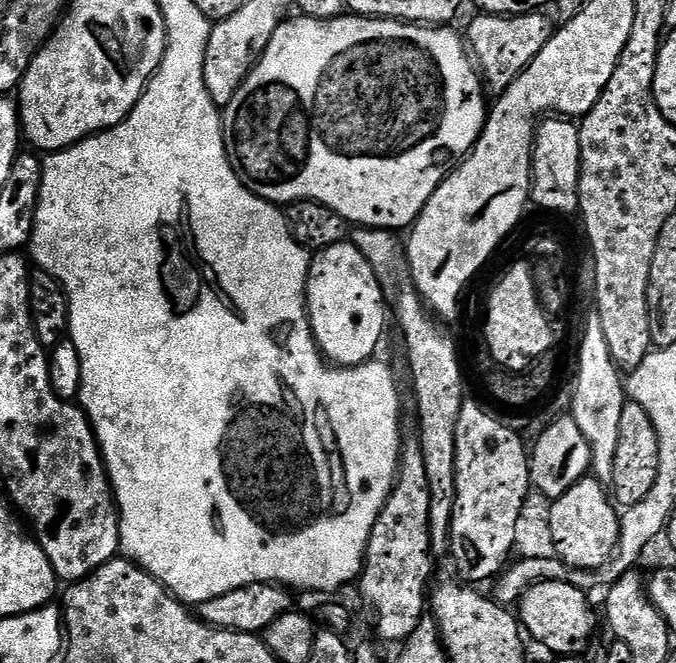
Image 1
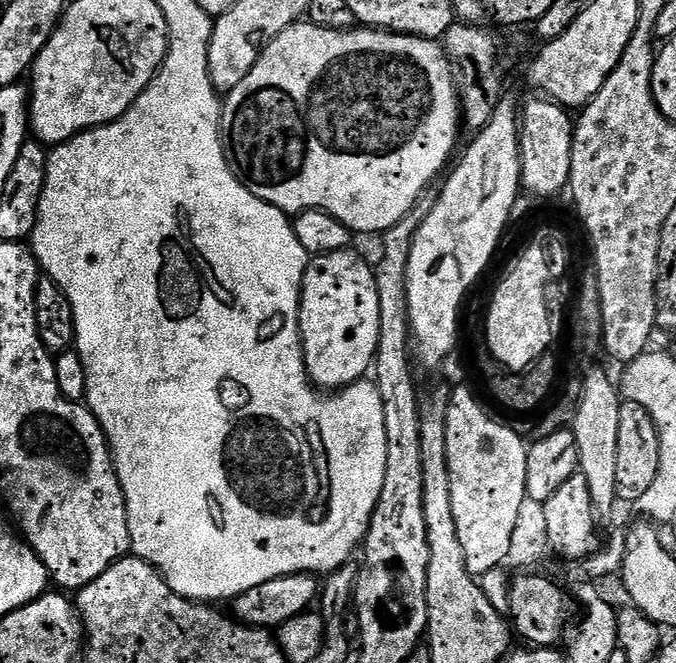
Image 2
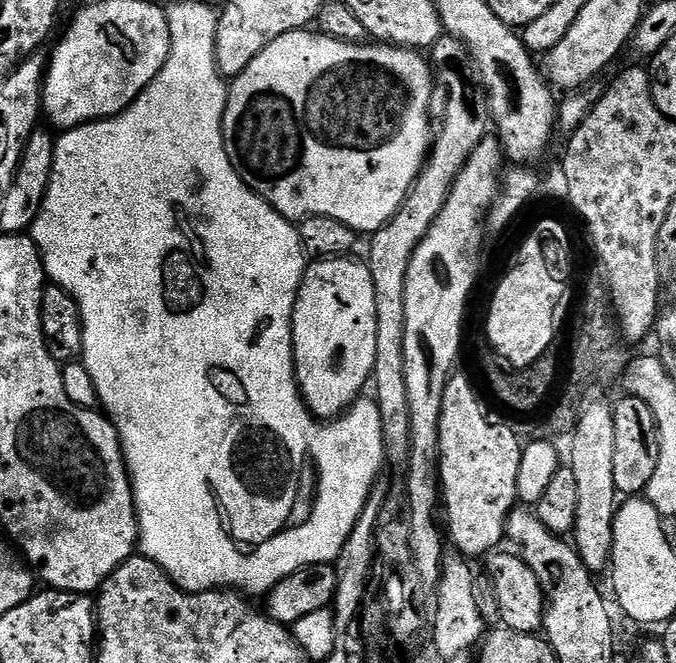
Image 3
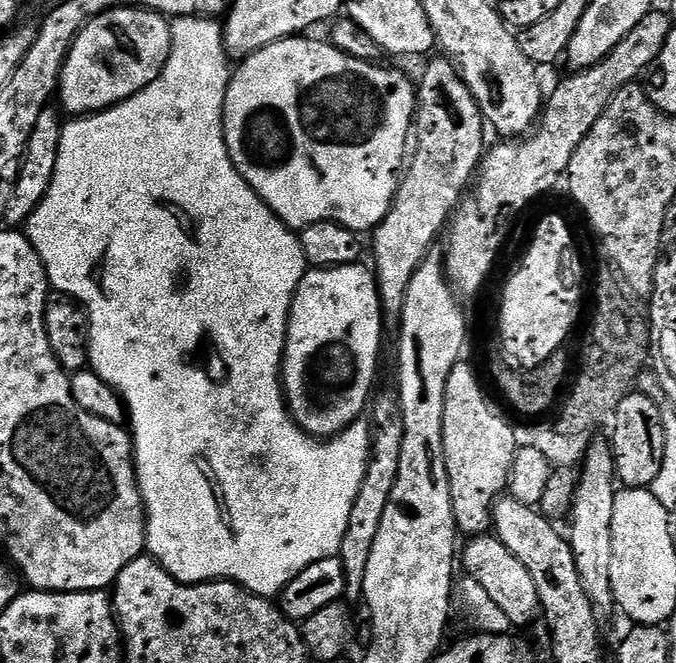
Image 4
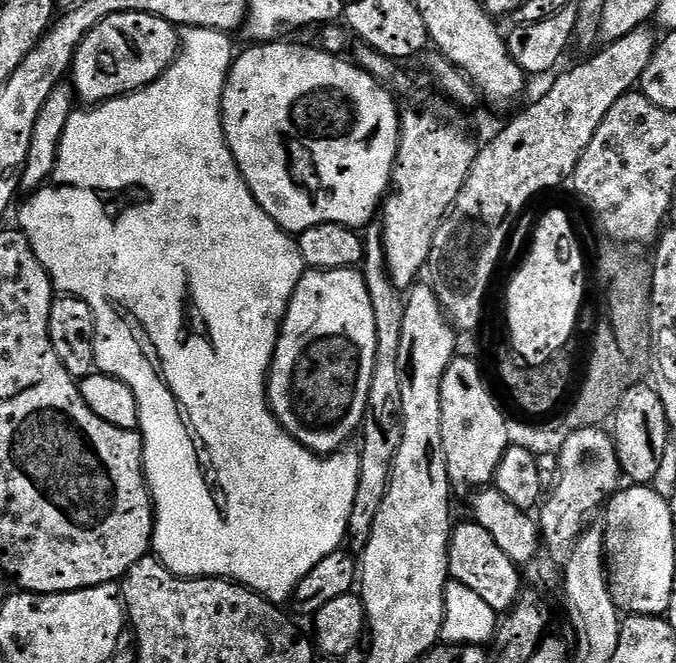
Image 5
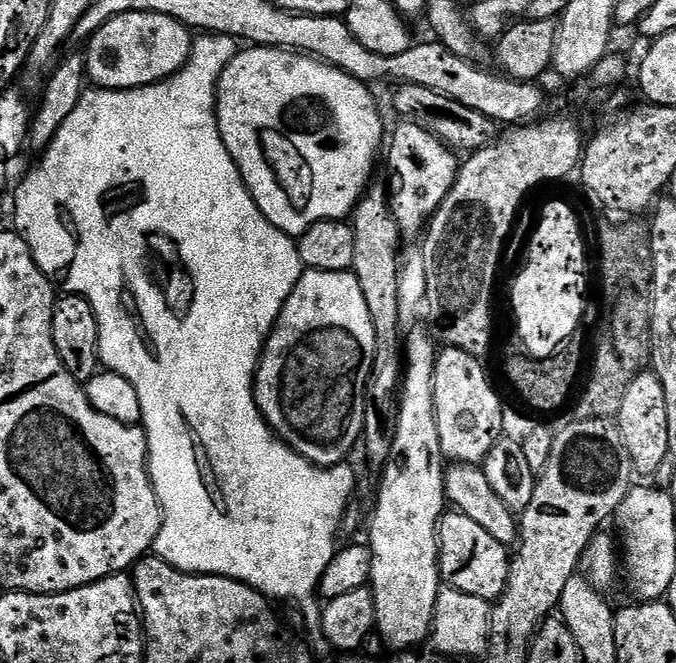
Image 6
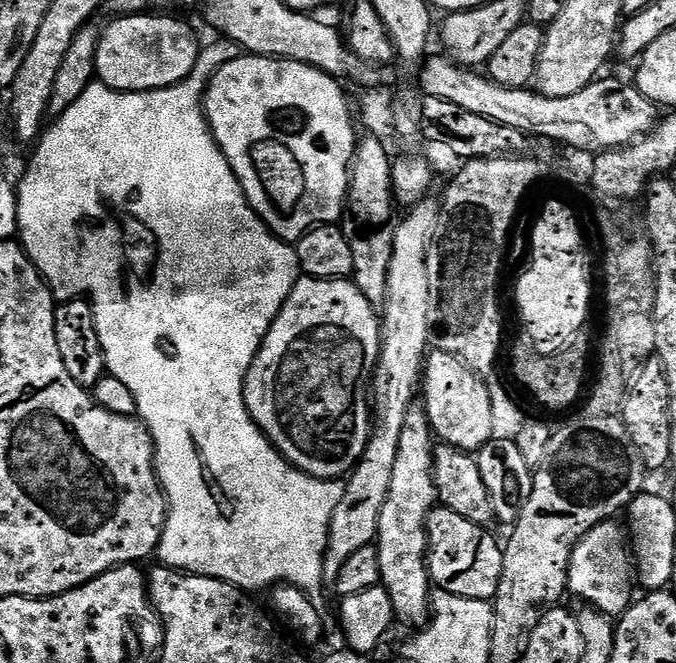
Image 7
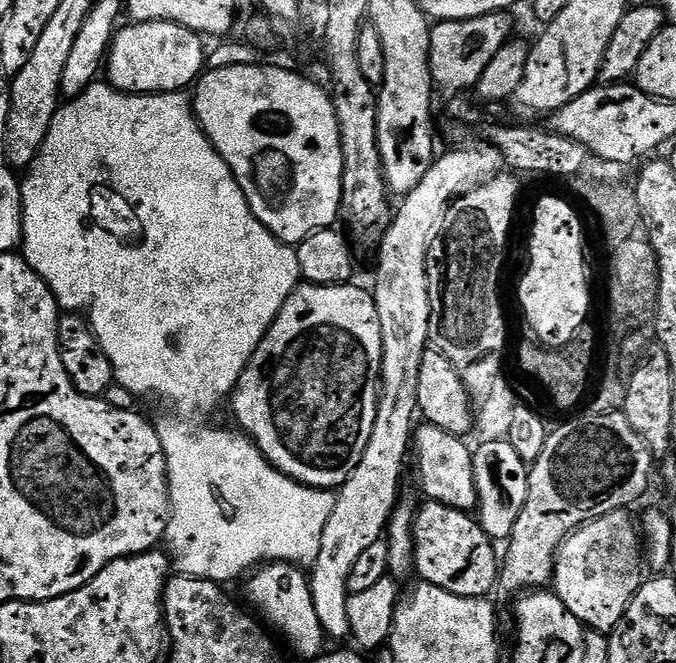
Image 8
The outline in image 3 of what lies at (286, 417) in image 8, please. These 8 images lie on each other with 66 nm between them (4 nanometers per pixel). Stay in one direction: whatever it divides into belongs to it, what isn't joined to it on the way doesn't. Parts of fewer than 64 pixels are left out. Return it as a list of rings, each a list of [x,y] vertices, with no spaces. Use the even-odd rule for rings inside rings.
[[[320,258],[309,263],[296,292],[292,315],[296,383],[309,412],[323,421],[344,415],[360,391],[369,387],[374,370],[374,282],[367,263],[352,259]]]

